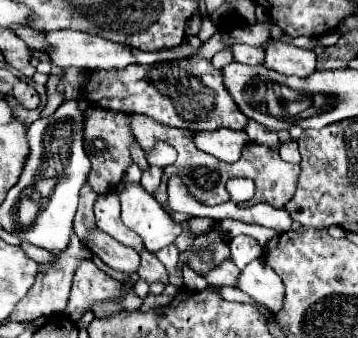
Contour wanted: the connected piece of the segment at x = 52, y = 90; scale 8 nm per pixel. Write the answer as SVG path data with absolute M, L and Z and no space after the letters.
M52 74L52 76L50 76L50 80L48 80L46 84L47 102L40 113L41 118L52 116L52 114L56 112L56 108L58 108L58 106L62 104L62 100L64 100L64 96L56 92L56 84L58 84L58 76L56 76L56 74Z

